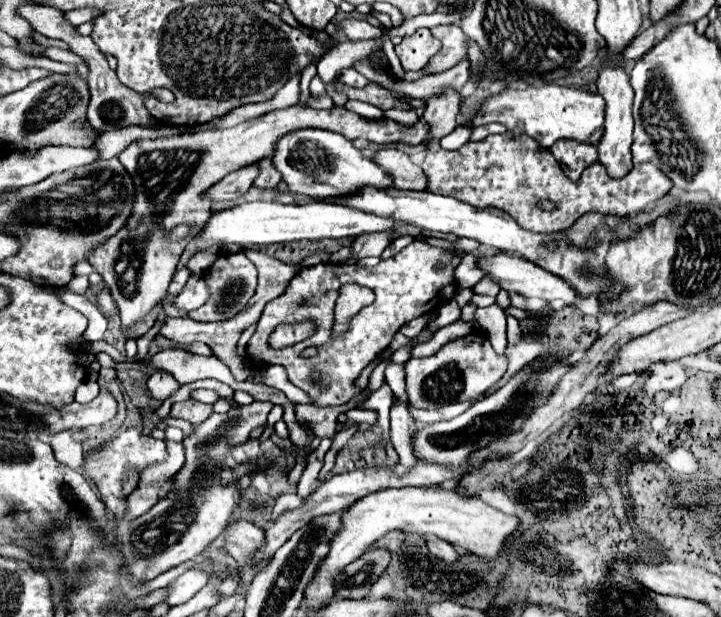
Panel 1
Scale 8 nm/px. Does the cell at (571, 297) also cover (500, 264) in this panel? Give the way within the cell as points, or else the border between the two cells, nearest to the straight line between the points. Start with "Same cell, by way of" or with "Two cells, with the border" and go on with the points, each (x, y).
Same cell, by way of (535, 279)

